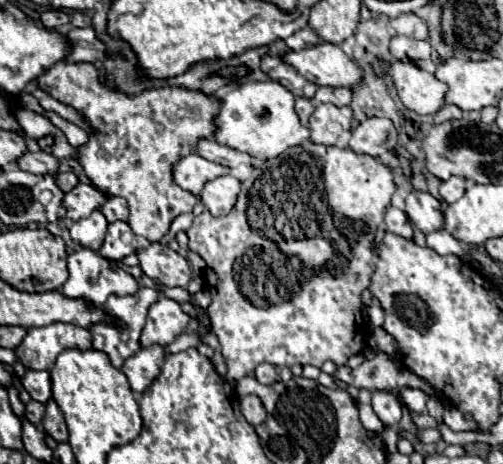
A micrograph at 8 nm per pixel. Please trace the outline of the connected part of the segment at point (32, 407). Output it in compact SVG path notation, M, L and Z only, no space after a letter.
M29 401L27 403L27 407L25 407L27 421L31 421L33 425L37 425L37 423L41 423L43 415L45 415L45 405L43 403L39 403L39 401Z

